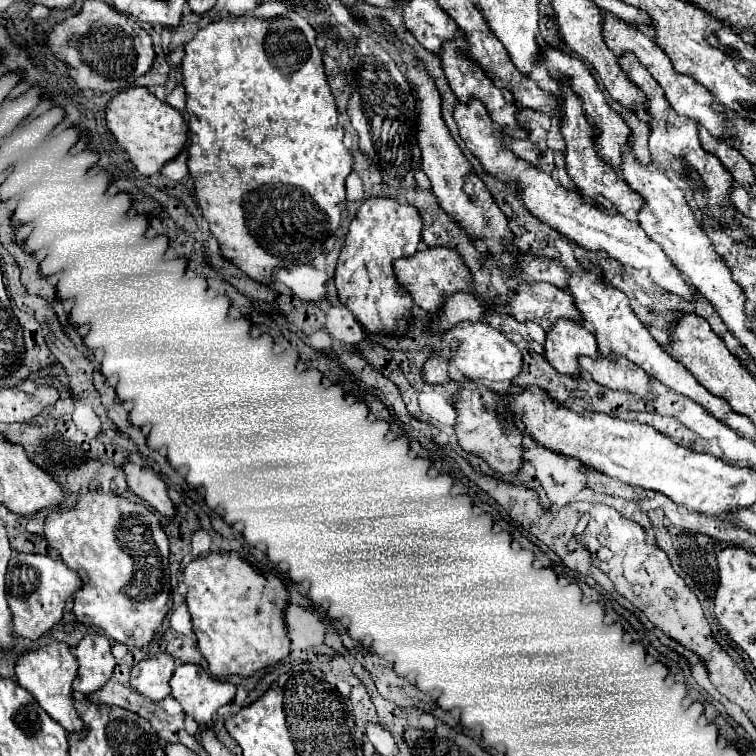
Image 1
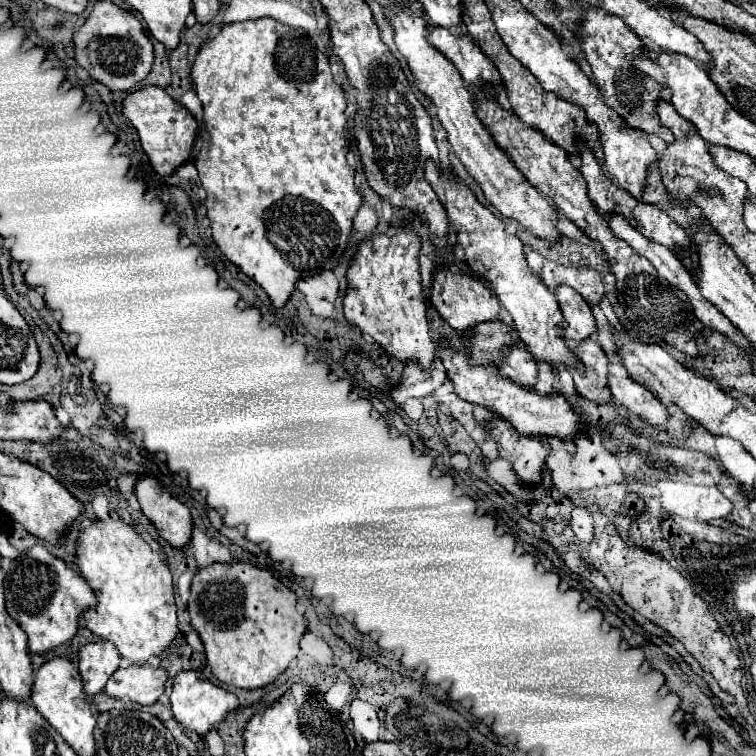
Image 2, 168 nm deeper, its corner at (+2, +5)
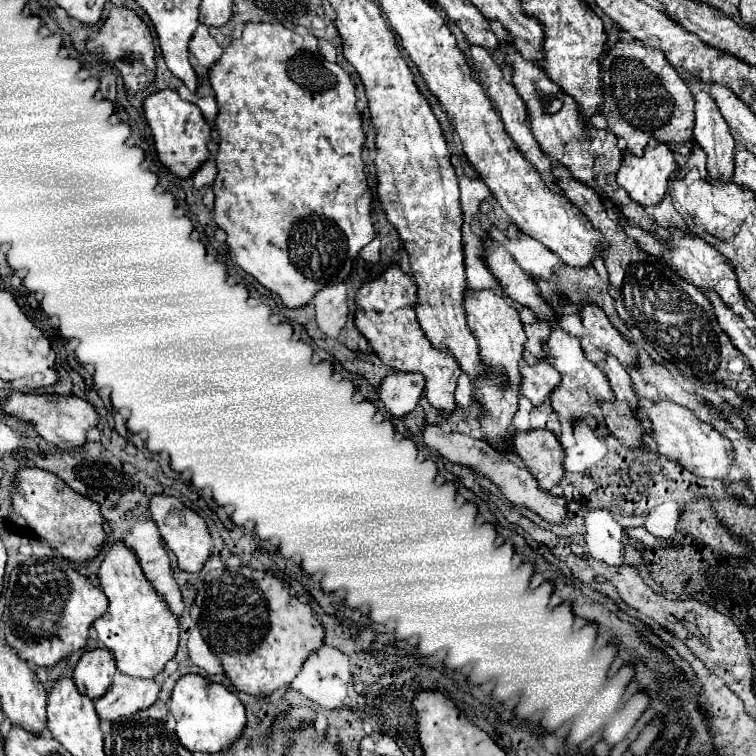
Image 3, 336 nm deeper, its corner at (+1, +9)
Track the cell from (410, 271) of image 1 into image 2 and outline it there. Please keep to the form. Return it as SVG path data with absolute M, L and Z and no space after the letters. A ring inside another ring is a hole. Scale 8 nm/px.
M439 269L433 281L431 305L439 311L439 315L455 329L473 329L481 321L493 321L499 315L501 303L489 287L483 287L481 279L467 277L465 273L451 273L449 269Z

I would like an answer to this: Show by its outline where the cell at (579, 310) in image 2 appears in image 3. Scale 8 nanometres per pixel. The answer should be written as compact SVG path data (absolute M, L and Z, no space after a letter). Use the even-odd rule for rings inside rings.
M594 303L578 305L580 319L584 323L586 333L580 339L584 355L598 367L604 365L606 355L614 355L624 367L636 363L636 351L624 341L624 337L612 327L606 313Z

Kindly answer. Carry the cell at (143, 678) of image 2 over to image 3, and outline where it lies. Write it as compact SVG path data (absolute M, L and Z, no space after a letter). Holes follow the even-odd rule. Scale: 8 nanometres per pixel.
M116 673L112 687L94 701L96 713L102 719L116 721L128 717L140 709L154 705L158 699L160 687L154 679L132 679L124 673Z

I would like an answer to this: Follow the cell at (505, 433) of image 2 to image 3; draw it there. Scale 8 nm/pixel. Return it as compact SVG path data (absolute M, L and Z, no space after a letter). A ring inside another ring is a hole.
M532 429L526 433L516 431L510 437L510 443L512 451L524 461L528 471L532 471L532 475L540 483L540 489L550 491L560 483L564 473L562 467L564 449L552 431L546 429Z

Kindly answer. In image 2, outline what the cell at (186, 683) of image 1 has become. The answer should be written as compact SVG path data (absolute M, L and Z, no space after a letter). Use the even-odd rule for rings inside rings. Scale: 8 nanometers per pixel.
M183 671L173 679L173 693L171 693L171 713L177 723L181 723L187 731L205 737L213 727L225 721L225 717L239 707L239 699L223 689L213 685L201 671Z

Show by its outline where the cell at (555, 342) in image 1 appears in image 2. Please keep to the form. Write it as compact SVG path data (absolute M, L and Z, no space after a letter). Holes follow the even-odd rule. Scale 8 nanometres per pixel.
M587 339L587 343L579 343L579 347L575 349L575 355L585 365L585 373L579 373L575 369L569 369L569 373L573 375L573 381L581 397L597 405L611 403L611 391L607 383L609 359L605 351L593 339Z

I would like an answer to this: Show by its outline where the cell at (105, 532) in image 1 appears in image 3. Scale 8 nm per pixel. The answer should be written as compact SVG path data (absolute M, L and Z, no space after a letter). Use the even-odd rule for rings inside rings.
M124 541L114 543L106 553L98 569L98 581L108 597L108 611L94 623L98 641L112 651L116 667L122 673L140 679L154 679L176 655L180 633L176 615L168 611L168 605L160 599L160 593L152 587L152 583L148 583L136 553Z

